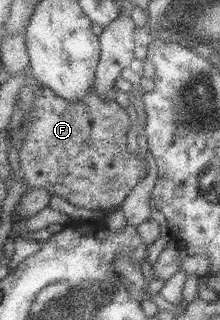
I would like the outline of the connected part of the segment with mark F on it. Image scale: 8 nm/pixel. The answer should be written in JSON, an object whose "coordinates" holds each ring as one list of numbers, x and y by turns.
{"coordinates":[[41,85,40,90,35,93,33,107,24,127,26,132,18,151,23,179,31,188,47,187,52,190,53,195,60,196,75,206,100,212,120,206,128,197,129,191,146,176,143,166,149,166,148,157,127,152,126,134,130,128,130,119,125,109,121,108,111,95,99,100,93,86,90,86,79,103,73,103]]}

